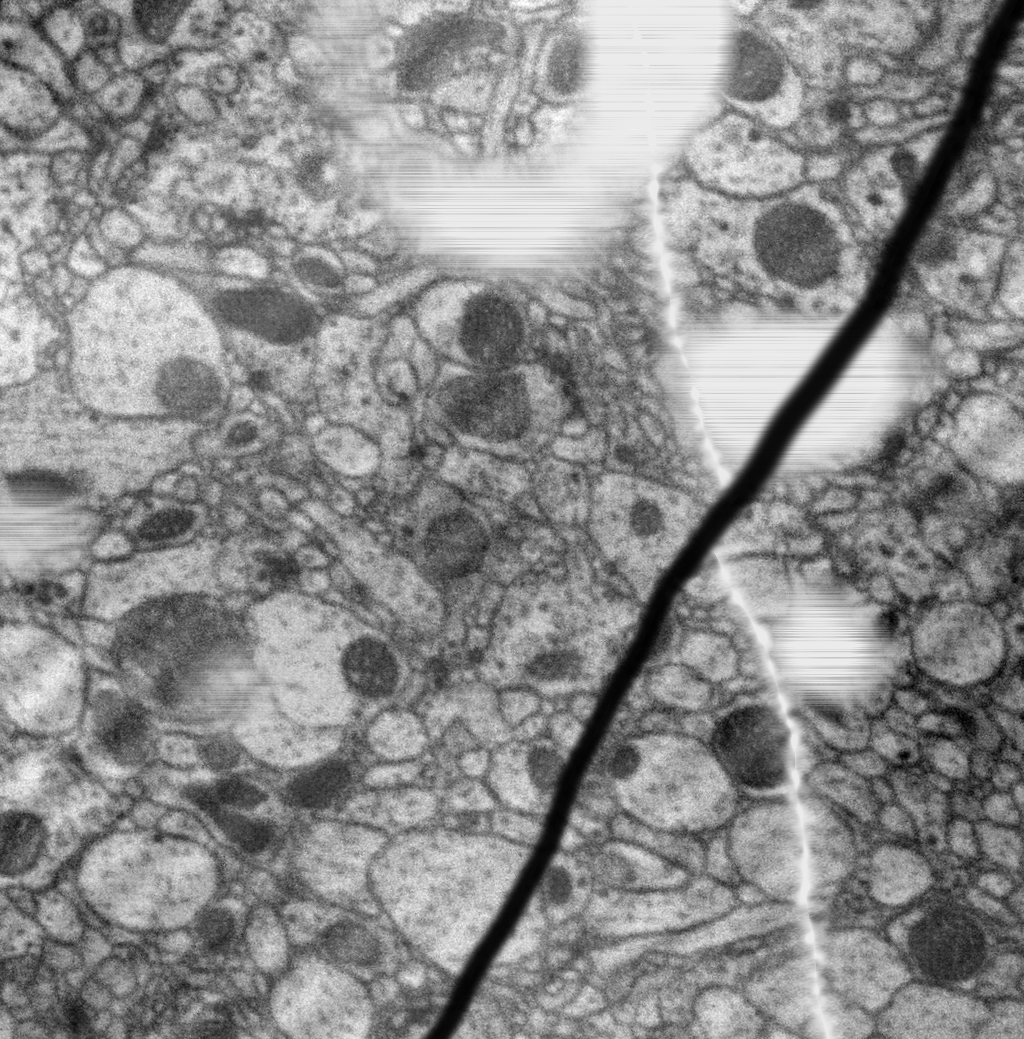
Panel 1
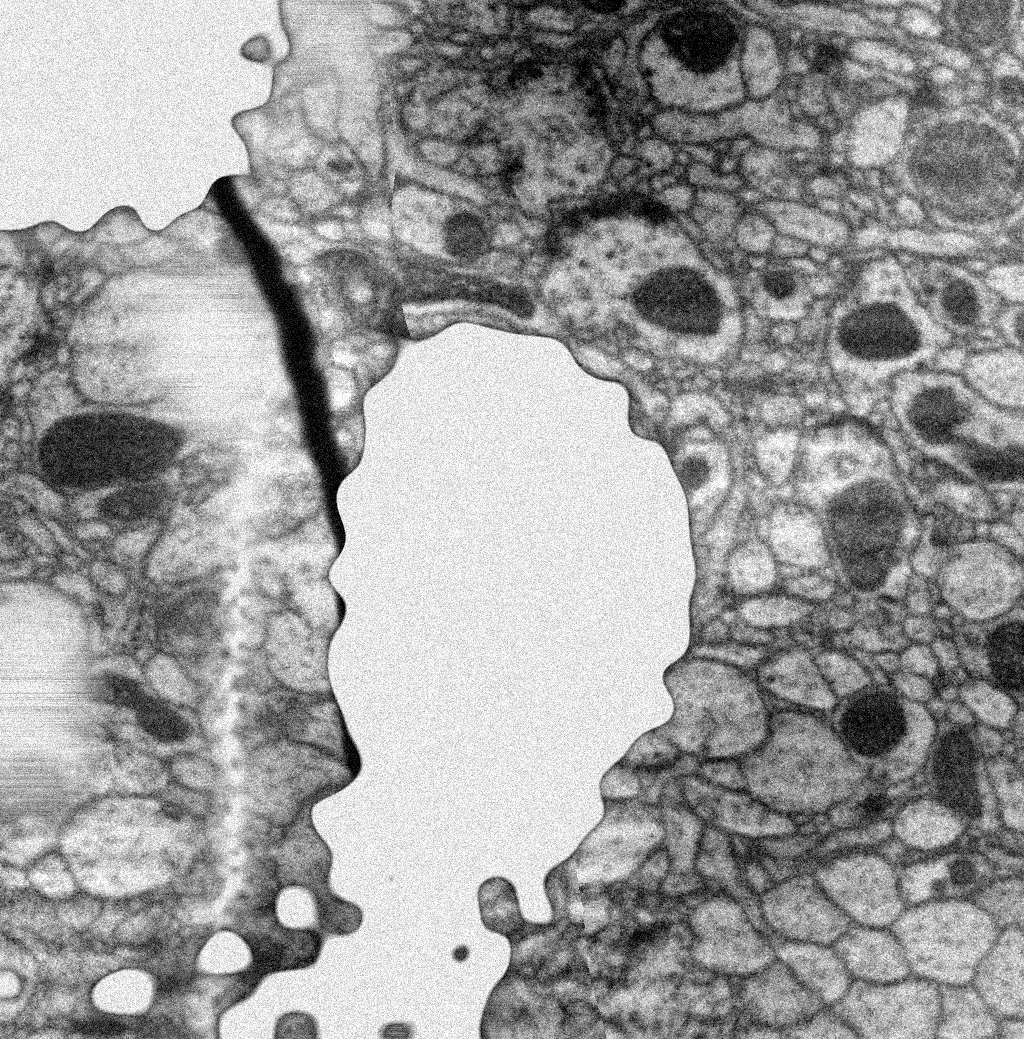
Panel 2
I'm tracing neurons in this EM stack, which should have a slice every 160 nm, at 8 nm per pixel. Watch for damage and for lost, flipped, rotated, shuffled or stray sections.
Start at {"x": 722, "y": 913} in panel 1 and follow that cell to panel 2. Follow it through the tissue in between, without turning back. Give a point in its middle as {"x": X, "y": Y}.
{"x": 603, "y": 843}

